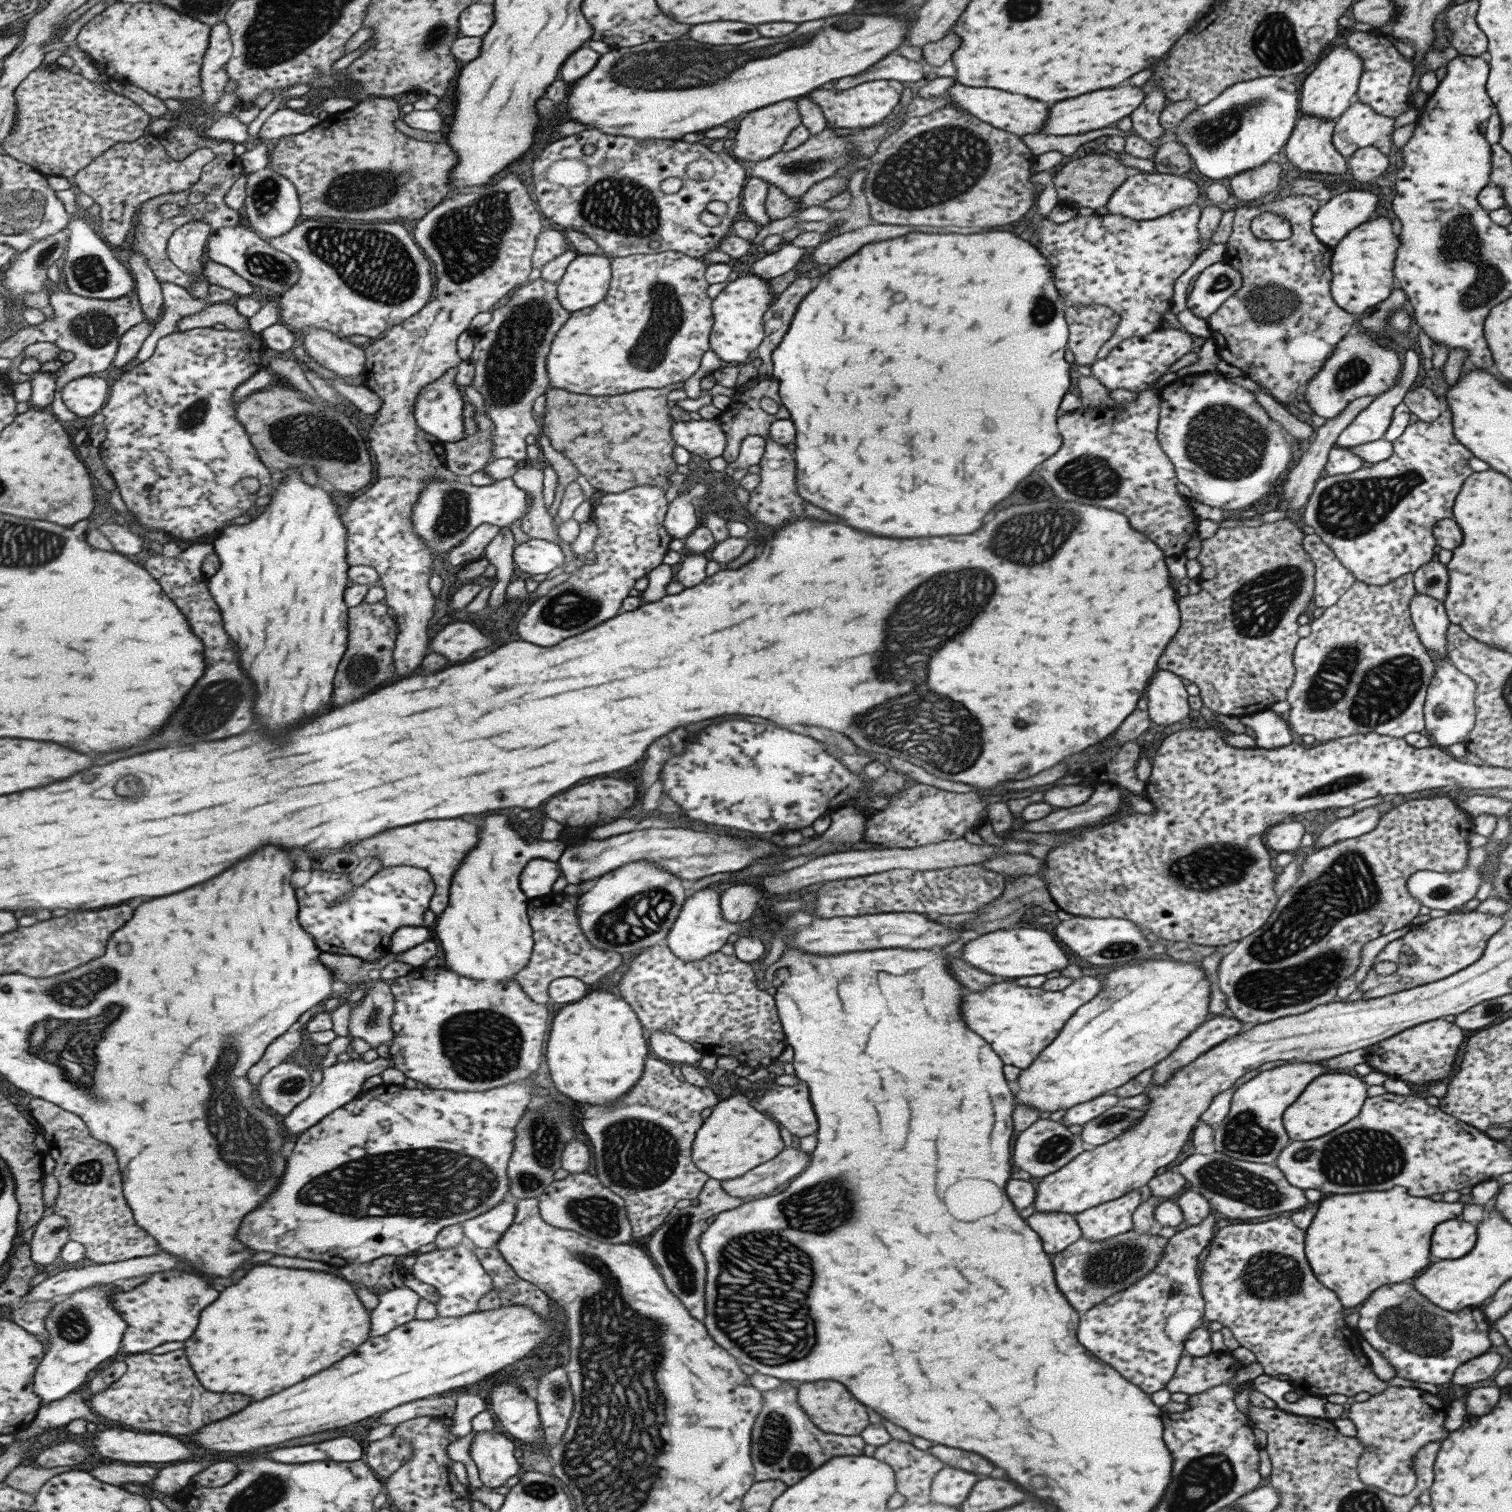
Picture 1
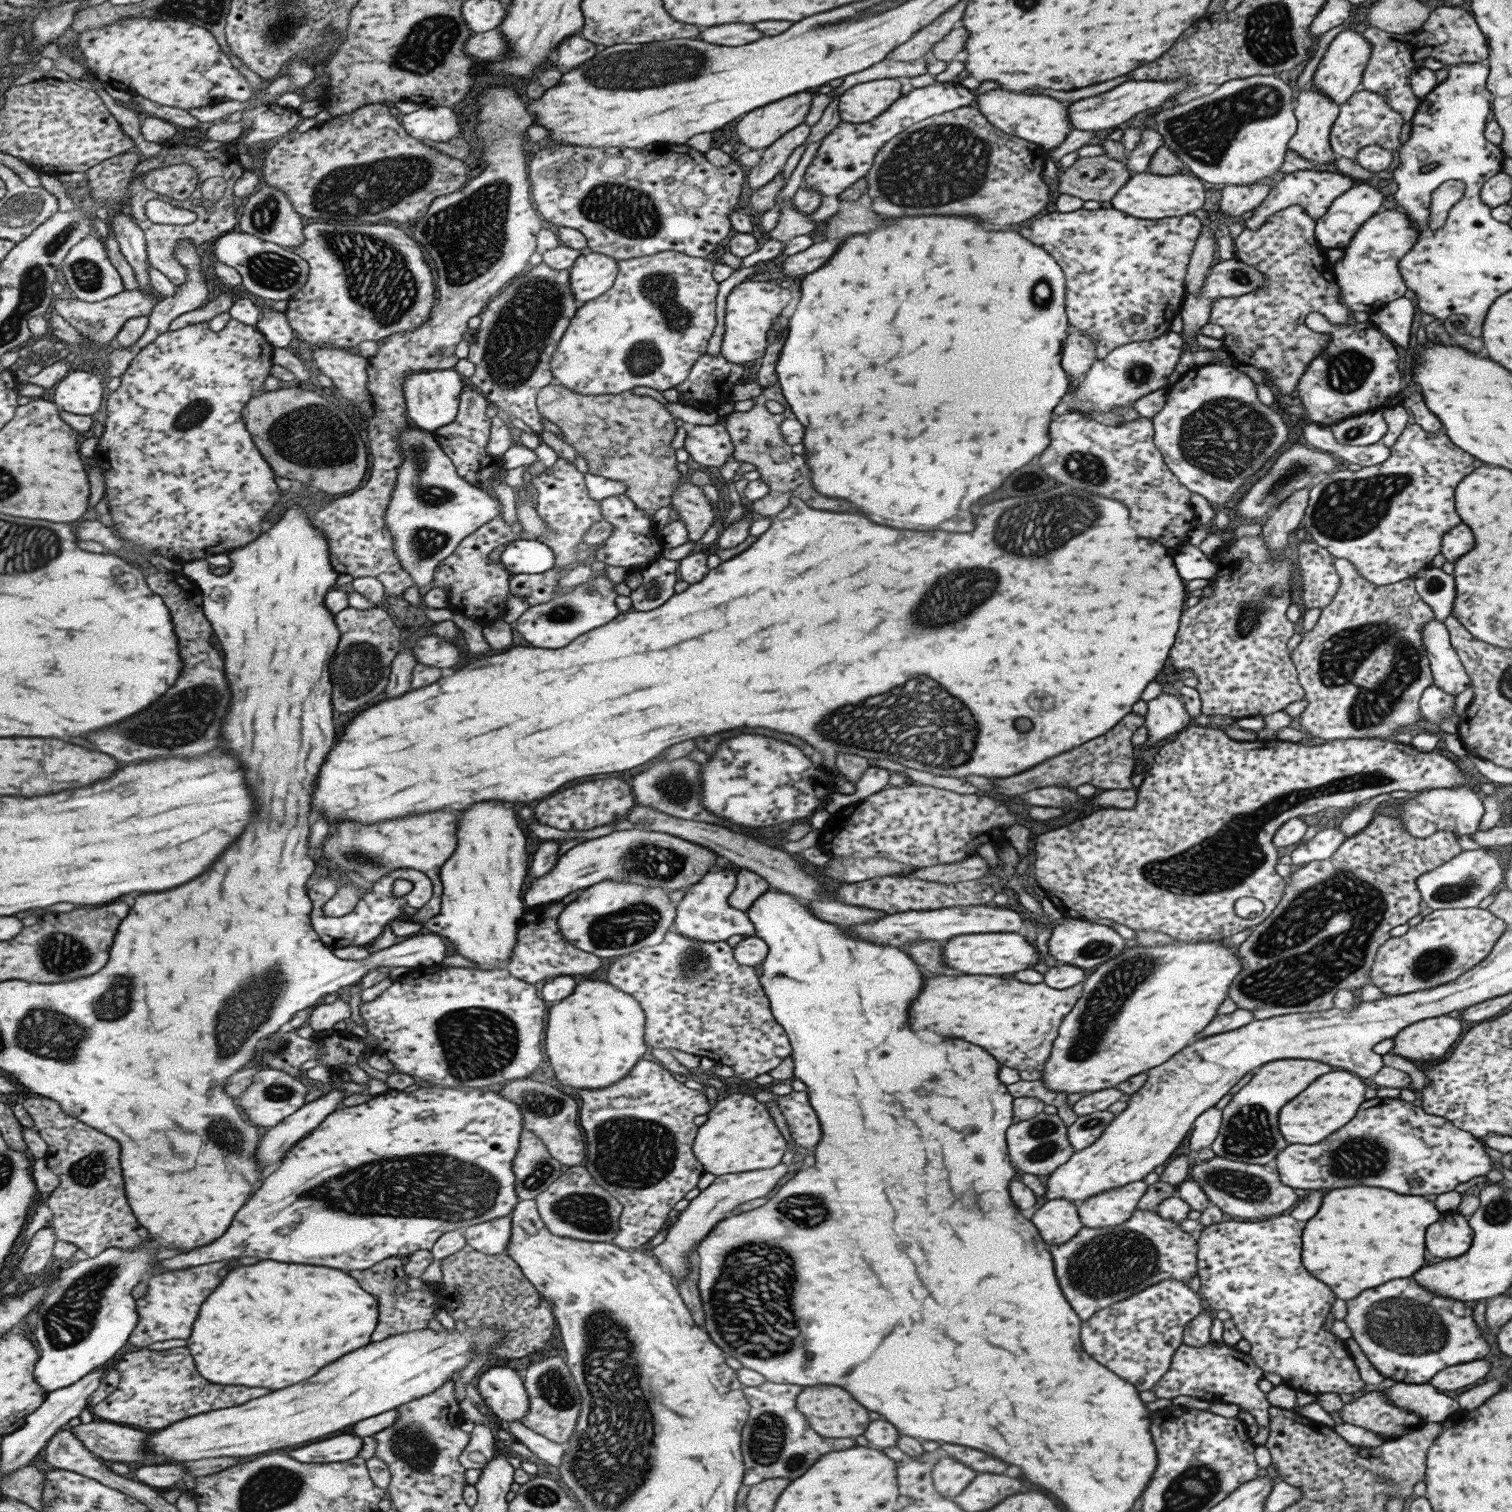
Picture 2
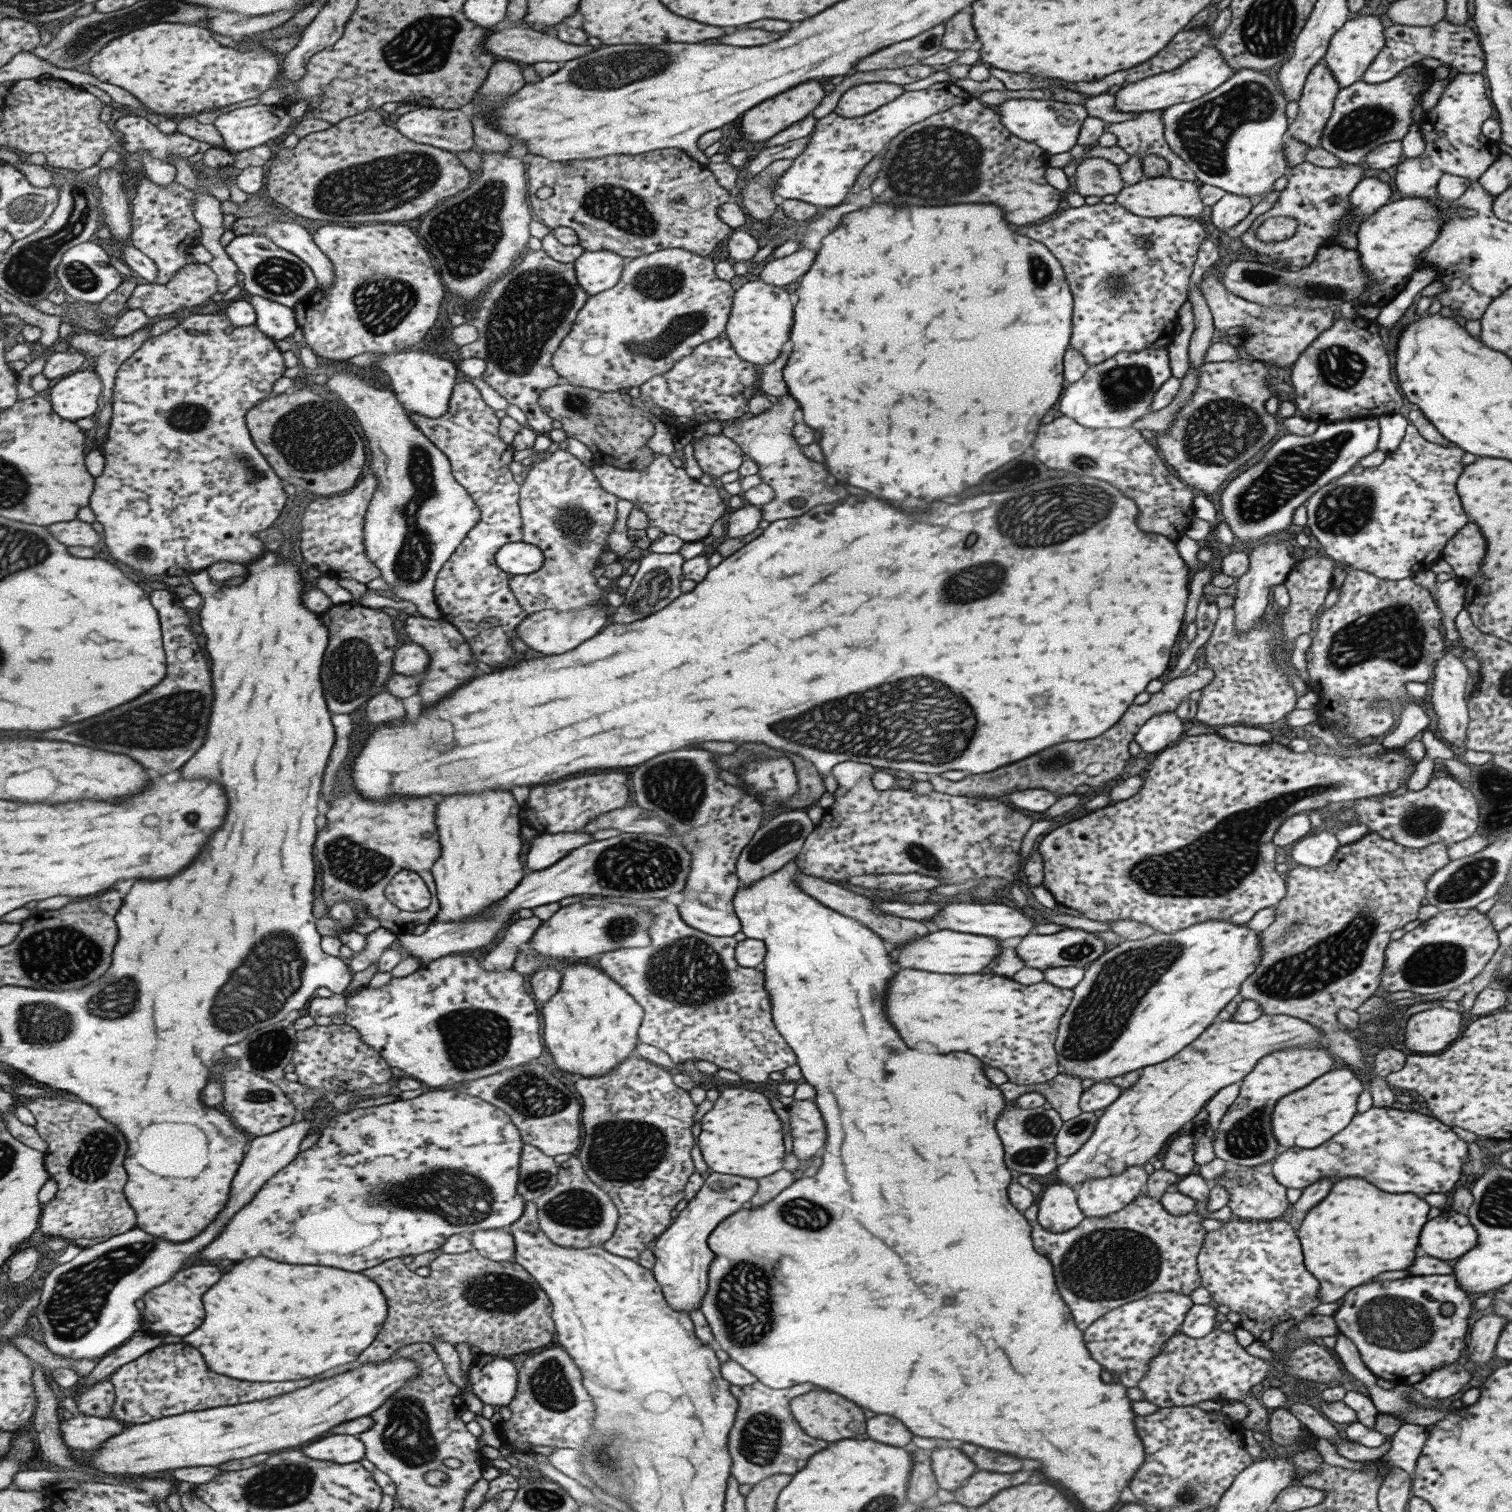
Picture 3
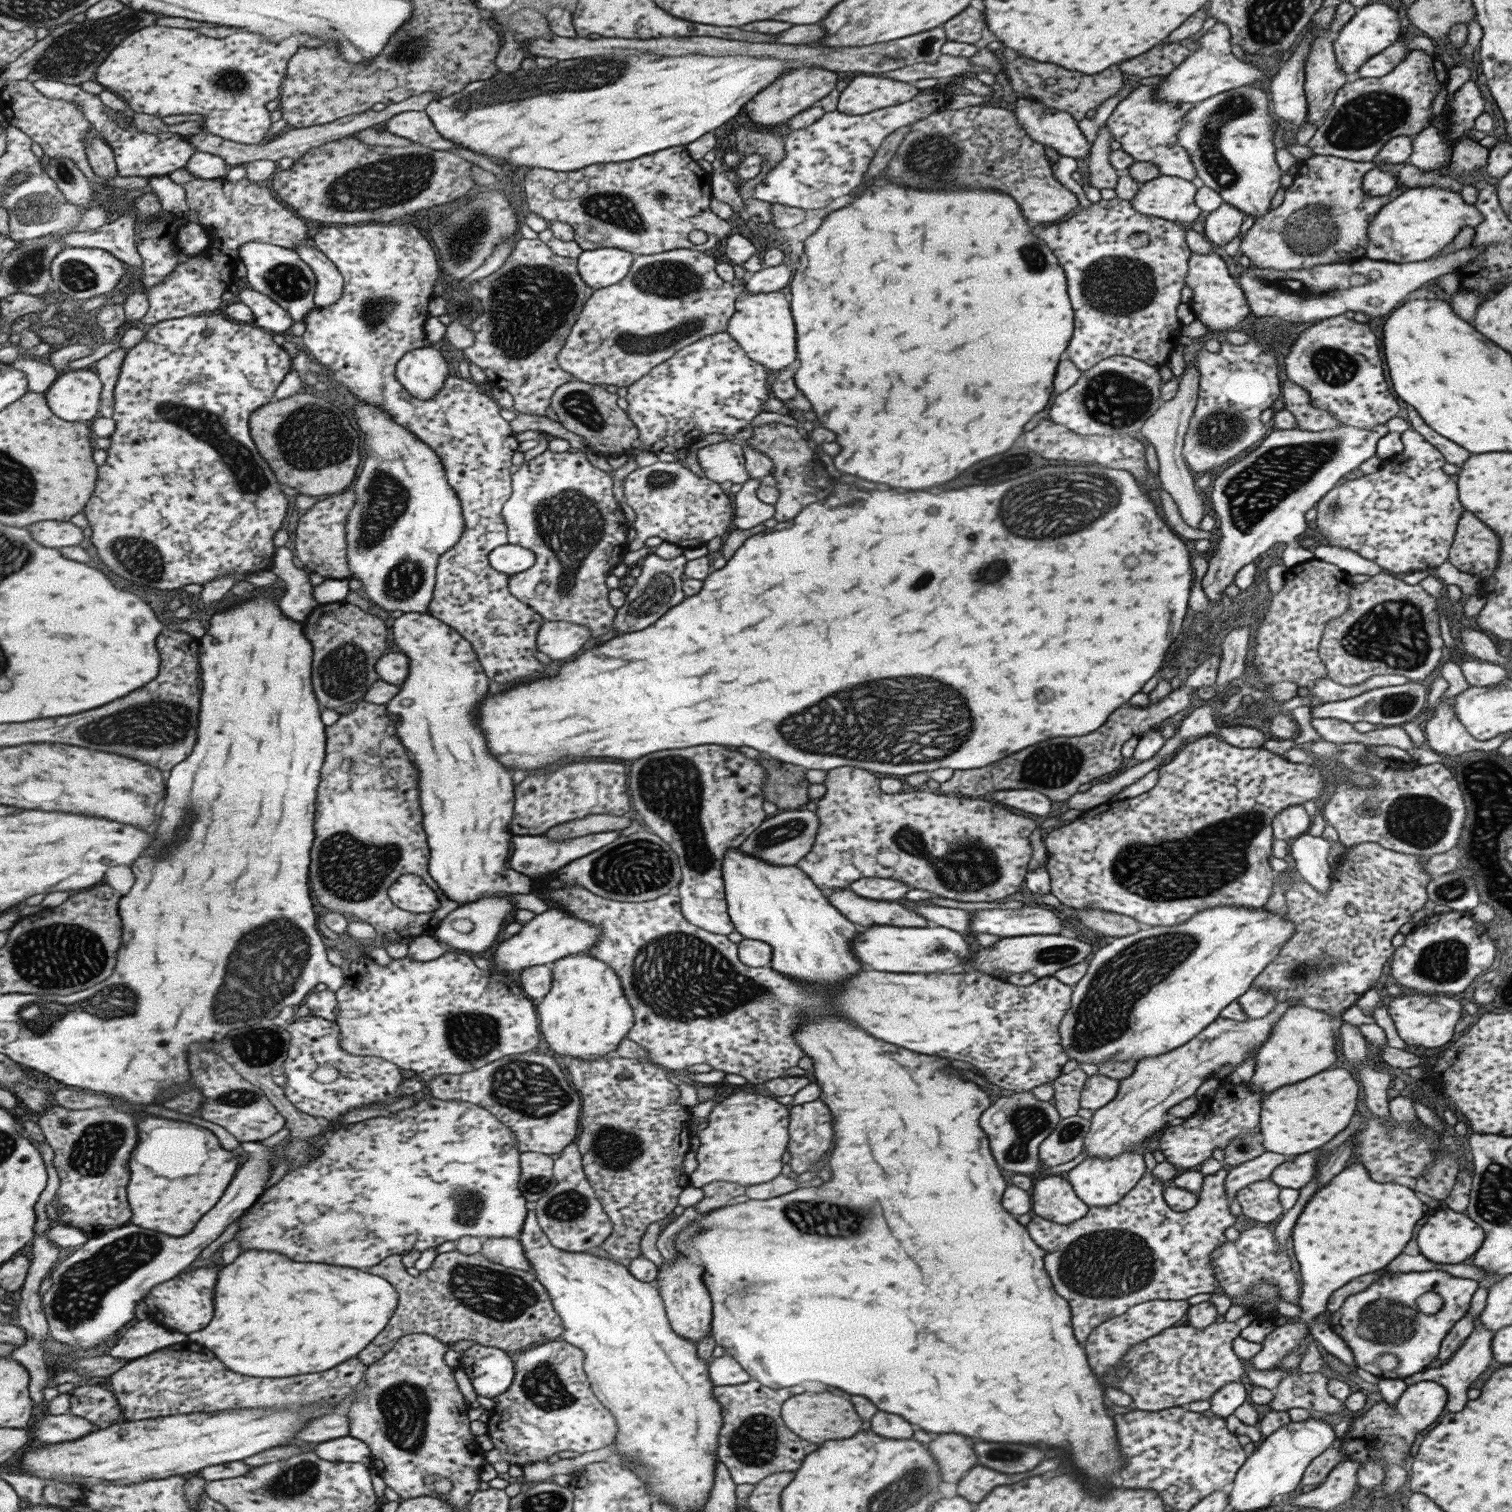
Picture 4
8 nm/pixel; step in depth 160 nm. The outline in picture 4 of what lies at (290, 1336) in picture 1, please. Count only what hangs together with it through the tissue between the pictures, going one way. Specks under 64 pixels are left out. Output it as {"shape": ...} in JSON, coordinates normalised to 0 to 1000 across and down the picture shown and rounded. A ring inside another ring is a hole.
{"shape":[[[163,827],[161,828],[154,836],[151,836],[150,839],[147,839],[147,847],[144,849],[144,873],[141,873],[141,876],[138,876],[138,878],[136,878],[134,881],[126,882],[126,886],[132,891],[137,893],[140,892],[142,896],[147,899],[147,901],[155,907],[162,909],[163,910],[171,910],[171,911],[190,911],[190,910],[198,910],[198,909],[206,909],[206,907],[215,907],[219,906],[222,903],[224,903],[226,901],[229,901],[231,899],[235,898],[240,892],[243,892],[257,876],[257,873],[260,872],[263,862],[264,862],[264,856],[261,853],[261,851],[259,849],[255,845],[249,844],[243,841],[245,837],[243,839],[232,839],[232,837],[219,837],[219,836],[206,836],[210,835],[199,835],[199,833],[191,833],[188,829],[185,828],[177,828],[177,827]]]}

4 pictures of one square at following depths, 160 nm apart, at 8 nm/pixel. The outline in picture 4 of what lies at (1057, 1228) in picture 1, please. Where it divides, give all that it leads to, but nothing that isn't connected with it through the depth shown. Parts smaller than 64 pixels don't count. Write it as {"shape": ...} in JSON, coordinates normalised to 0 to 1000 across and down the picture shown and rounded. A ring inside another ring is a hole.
{"shape":[[[704,777],[690,778],[683,785],[681,801],[690,807],[706,810],[714,807],[720,802]]]}

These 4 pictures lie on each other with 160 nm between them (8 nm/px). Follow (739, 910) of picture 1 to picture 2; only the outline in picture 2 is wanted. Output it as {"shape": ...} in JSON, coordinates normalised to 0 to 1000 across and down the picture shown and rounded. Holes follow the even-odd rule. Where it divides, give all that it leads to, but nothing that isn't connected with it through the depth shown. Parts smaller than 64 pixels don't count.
{"shape":[[[492,574],[487,576],[487,585],[481,593],[481,597],[485,601],[493,603],[497,595],[509,587],[507,583],[501,578]]]}

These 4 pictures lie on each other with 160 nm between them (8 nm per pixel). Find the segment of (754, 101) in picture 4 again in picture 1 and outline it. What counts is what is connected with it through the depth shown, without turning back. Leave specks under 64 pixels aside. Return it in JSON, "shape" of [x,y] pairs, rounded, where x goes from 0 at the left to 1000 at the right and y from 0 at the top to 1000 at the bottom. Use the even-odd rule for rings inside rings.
{"shape":[[[521,65],[495,74],[494,77],[489,79],[485,96],[481,101],[489,106],[501,107],[517,100],[516,98],[519,96],[521,89],[529,82],[526,67]]]}

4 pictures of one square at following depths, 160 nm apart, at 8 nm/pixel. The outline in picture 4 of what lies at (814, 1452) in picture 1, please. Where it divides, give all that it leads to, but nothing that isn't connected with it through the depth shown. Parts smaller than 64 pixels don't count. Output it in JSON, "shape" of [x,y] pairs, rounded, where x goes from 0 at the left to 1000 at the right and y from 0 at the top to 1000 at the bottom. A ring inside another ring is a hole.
{"shape":[[[496,912],[486,917],[473,917],[472,925],[477,931],[477,943],[474,949],[474,966],[478,968],[486,981],[499,981],[513,974],[527,972],[531,963],[540,959],[527,951],[517,940],[516,930],[522,923],[532,921],[532,918],[511,919]]]}

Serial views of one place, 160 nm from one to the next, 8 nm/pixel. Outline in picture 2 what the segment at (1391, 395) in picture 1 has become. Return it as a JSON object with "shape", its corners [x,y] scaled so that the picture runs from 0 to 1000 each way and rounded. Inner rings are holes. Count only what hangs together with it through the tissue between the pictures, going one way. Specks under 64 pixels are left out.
{"shape":[[[925,196],[916,200],[915,204],[907,207],[905,209],[905,213],[925,229],[930,229],[934,210],[935,202],[933,199],[929,196]],[[915,271],[903,272],[900,274],[888,277],[886,280],[881,280],[879,282],[883,292],[884,294],[889,294],[890,295],[900,295],[912,292],[917,285],[917,280],[913,275],[914,272]]]}

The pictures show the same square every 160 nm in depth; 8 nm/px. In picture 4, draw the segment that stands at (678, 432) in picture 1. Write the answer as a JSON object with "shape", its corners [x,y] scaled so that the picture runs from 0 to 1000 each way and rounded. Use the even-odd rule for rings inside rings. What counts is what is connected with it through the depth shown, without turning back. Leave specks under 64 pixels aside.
{"shape":[[[480,290],[466,295],[460,298],[460,305],[466,315],[470,319],[484,319],[491,320],[495,317],[493,311],[491,294]]]}

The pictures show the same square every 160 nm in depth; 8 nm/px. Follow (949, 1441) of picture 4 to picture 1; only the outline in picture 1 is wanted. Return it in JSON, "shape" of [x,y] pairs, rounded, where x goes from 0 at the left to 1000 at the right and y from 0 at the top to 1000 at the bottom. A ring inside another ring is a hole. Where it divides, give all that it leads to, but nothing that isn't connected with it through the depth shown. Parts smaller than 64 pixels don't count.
{"shape":[[[624,969],[616,978],[616,993],[634,998],[645,980],[646,980],[646,978],[644,975]]]}

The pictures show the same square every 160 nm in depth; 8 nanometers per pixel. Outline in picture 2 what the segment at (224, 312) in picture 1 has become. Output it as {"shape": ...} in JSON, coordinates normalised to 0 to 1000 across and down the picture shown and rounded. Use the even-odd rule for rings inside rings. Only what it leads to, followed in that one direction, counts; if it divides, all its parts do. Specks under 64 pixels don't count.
{"shape":[[[146,189],[146,192],[144,196],[140,197],[133,204],[122,206],[121,209],[117,209],[113,216],[110,216],[111,219],[115,219],[123,216],[126,214],[130,214],[138,212],[140,210],[147,206],[151,206],[154,200],[153,199],[153,192],[150,189]]]}

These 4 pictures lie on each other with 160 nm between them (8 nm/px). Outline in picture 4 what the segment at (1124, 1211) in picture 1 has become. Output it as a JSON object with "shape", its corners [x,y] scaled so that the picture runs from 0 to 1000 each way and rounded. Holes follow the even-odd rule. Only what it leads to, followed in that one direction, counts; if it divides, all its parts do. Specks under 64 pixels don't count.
{"shape":[[[751,761],[742,762],[737,765],[718,765],[704,778],[709,784],[710,789],[720,799],[732,799],[737,796],[753,782],[757,775],[756,765]]]}

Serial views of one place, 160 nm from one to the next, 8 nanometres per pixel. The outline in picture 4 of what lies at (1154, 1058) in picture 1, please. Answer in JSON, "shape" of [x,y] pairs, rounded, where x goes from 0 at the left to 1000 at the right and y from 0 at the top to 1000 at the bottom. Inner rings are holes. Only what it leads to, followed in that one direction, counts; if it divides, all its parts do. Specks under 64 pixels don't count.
{"shape":[[[803,599],[797,602],[791,603],[781,611],[776,612],[765,612],[760,613],[758,615],[753,615],[747,619],[737,620],[737,621],[731,626],[727,627],[722,635],[720,636],[720,641],[717,646],[709,653],[708,657],[708,663],[706,669],[700,677],[701,685],[701,691],[706,697],[707,700],[715,702],[721,702],[726,705],[731,700],[736,700],[737,702],[750,701],[757,699],[762,699],[773,696],[786,688],[788,688],[792,683],[794,683],[800,677],[802,677],[811,664],[817,662],[823,655],[827,653],[829,647],[830,647],[836,640],[841,636],[845,632],[847,626],[853,622],[856,616],[856,611],[849,606],[849,603],[841,604],[837,603],[835,600],[823,601],[817,599]]]}

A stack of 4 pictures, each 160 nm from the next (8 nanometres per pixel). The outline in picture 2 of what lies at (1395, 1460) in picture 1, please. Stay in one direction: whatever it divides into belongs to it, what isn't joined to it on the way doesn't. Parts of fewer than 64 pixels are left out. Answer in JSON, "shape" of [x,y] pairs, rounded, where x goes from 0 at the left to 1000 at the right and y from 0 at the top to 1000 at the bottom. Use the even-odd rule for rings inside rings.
{"shape":[[[914,920],[901,921],[886,931],[888,940],[902,944],[919,953],[940,944],[942,939],[930,931],[921,930]]]}

